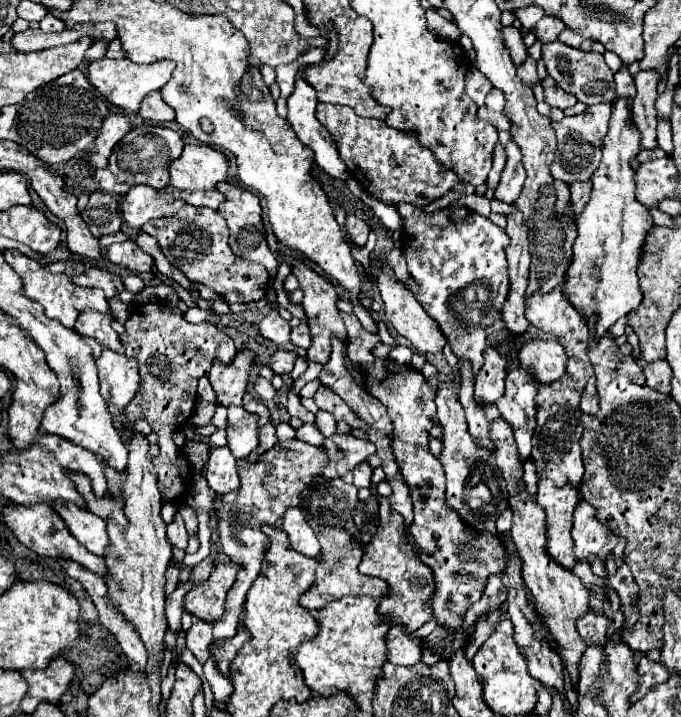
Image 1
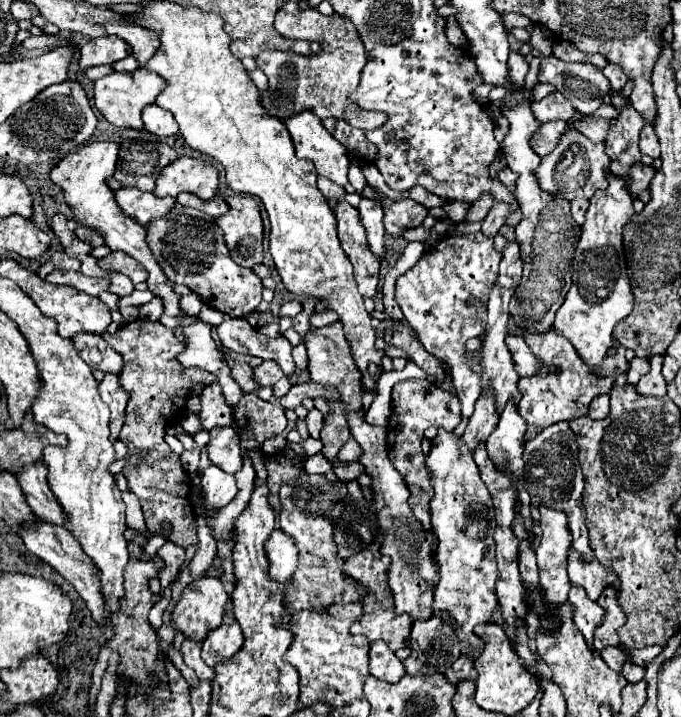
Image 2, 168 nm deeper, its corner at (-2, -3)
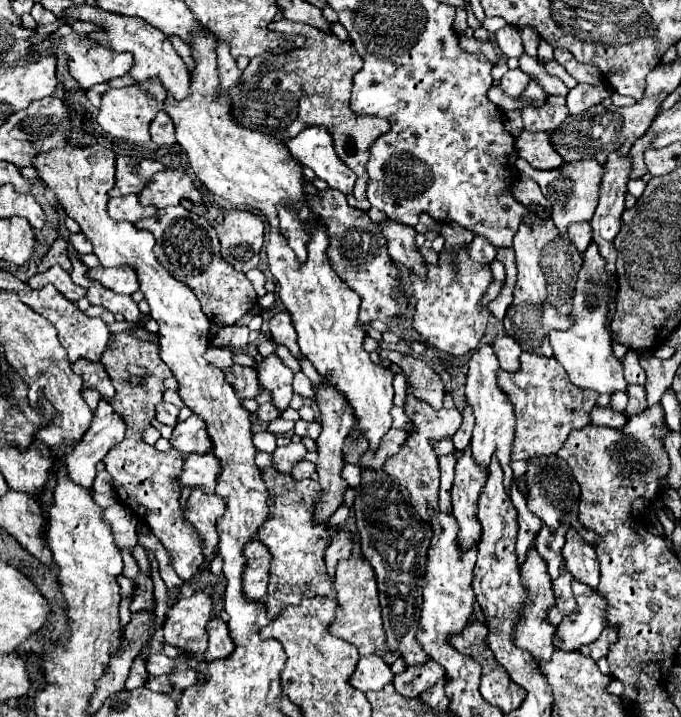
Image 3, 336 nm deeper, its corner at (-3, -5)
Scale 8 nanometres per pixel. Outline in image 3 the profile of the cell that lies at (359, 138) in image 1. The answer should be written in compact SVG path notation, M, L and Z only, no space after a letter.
M381 223L379 229L383 231L383 235L387 237L387 245L389 245L389 255L395 263L399 263L401 267L409 269L411 273L419 275L421 279L425 279L427 275L427 267L425 261L421 257L421 253L415 247L415 229L413 227L403 227L401 223Z

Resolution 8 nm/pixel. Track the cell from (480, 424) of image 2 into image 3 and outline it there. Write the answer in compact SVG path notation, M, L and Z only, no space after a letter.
M465 449L463 457L457 461L455 481L451 489L453 515L459 523L457 543L463 553L471 549L481 535L481 527L477 519L477 499L485 485L485 477L487 477L487 471L479 471L479 467L471 463L471 451Z

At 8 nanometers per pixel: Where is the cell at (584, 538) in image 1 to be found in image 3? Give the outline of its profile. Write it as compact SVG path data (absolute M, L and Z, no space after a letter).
M573 581L573 597L577 601L577 611L567 615L563 623L557 625L553 635L555 649L577 651L581 645L593 643L605 629L603 607L607 603L599 599L599 593Z

